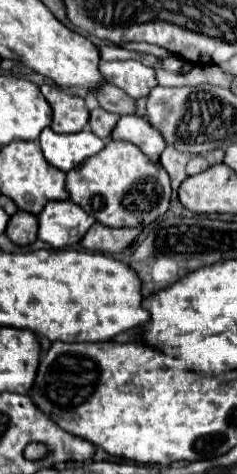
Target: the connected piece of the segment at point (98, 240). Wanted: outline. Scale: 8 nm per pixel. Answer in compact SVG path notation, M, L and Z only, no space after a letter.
M95 223L91 231L81 239L81 245L89 251L99 251L99 253L121 253L127 249L135 237L139 235L139 229L113 229L101 223Z

